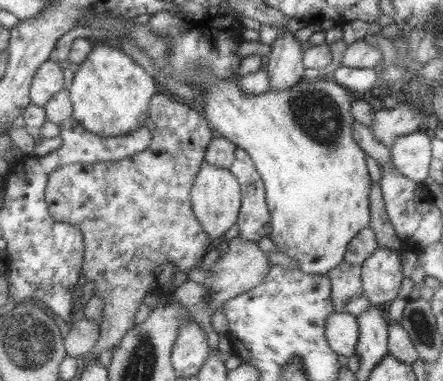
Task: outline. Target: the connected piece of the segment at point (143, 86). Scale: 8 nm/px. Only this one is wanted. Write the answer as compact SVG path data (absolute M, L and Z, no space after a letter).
M92 46L69 85L73 120L97 138L123 136L144 126L149 101L155 94L154 79L131 56L113 46Z

